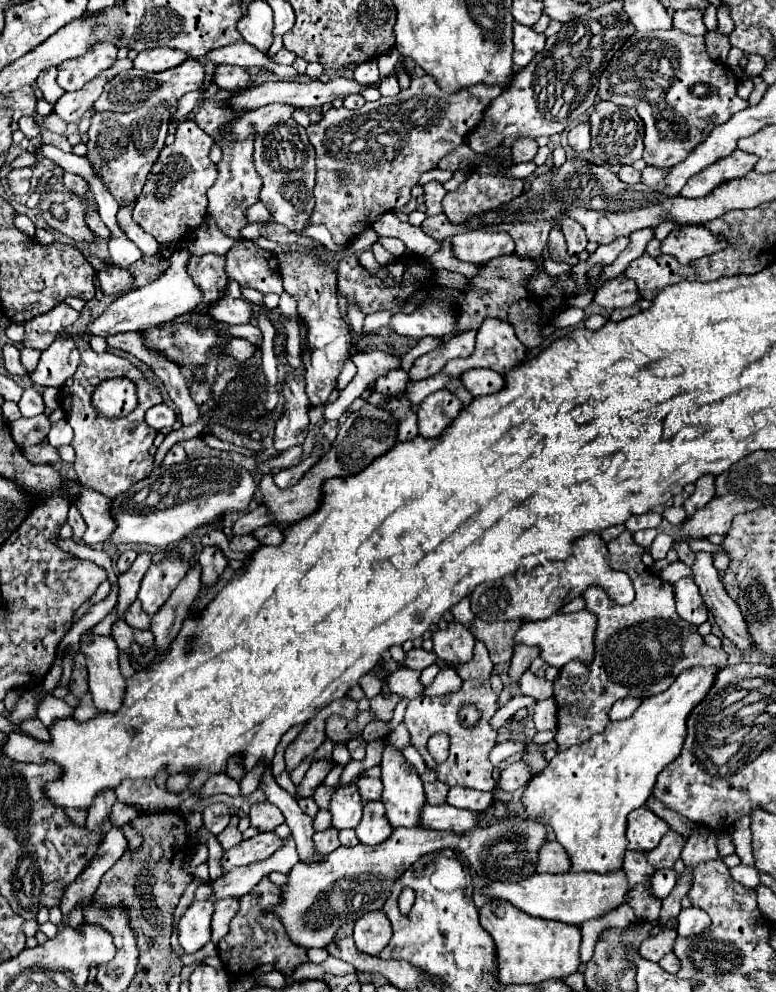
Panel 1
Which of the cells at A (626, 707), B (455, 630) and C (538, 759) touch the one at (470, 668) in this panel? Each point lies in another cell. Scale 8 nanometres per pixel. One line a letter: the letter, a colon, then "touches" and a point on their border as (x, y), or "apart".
A: apart
B: touches (471, 656)
C: apart

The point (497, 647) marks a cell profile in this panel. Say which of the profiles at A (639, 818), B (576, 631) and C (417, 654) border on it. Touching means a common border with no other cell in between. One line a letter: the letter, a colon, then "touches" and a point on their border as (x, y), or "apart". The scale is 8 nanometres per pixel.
A: apart
B: touches (516, 631)
C: apart

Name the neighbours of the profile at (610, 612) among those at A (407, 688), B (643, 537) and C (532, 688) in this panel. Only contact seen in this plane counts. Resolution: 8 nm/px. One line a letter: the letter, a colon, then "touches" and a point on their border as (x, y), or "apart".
A: apart
B: touches (636, 543)
C: touches (553, 690)

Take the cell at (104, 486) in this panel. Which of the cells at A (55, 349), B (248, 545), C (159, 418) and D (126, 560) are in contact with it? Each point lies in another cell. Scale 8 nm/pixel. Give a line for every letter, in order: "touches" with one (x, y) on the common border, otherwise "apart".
A: touches (79, 362)
B: apart
C: touches (146, 421)
D: apart

